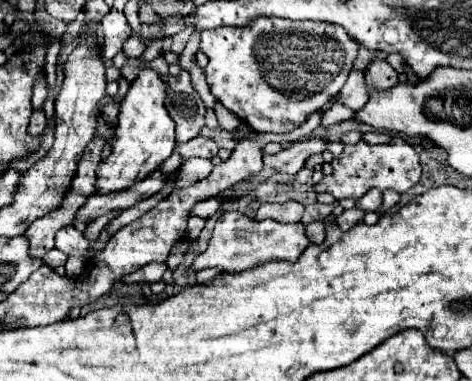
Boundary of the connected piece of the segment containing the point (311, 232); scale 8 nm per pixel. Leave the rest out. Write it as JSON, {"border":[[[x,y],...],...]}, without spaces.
{"border":[[[315,221],[306,226],[306,233],[311,244],[321,244],[325,240],[325,225],[321,221]]]}

